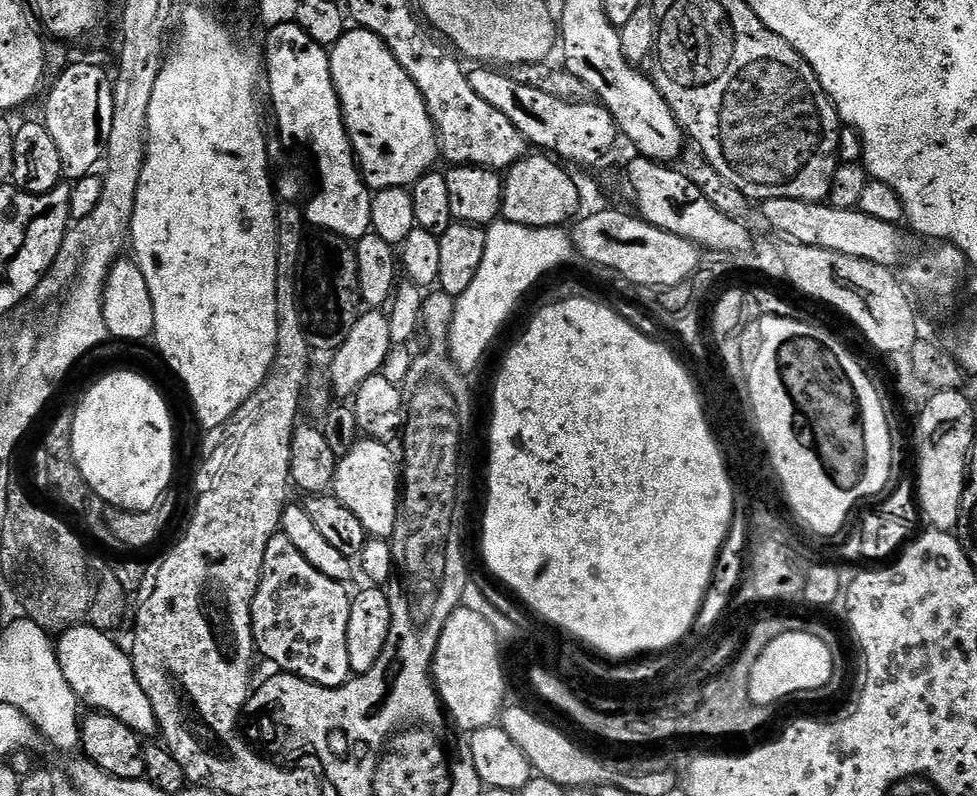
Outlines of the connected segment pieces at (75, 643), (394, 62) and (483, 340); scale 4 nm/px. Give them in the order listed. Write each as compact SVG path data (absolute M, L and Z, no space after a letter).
M85 624L59 633L55 645L62 674L66 674L66 682L70 682L70 690L74 690L81 705L88 707L89 704L88 708L97 713L116 717L139 737L154 736L159 731L157 715L154 706L150 706L146 690L138 686L131 655L125 649L123 652L108 636L111 635L107 631Z
M356 26L345 31L344 36L330 49L330 70L334 78L334 86L338 90L338 98L344 115L344 125L356 154L356 162L360 166L360 174L369 189L407 188L411 189L418 178L437 167L436 156L441 155L440 142L436 135L436 126L430 118L430 110L426 110L426 102L414 86L414 78L402 70L398 58L370 30Z
M500 218L487 225L486 231L486 255L482 258L482 266L478 266L474 282L470 282L470 287L455 297L456 309L447 339L452 361L465 374L472 374L483 362L488 347L511 318L516 303L547 272L554 271L559 264L574 256L572 237L563 227L531 228Z

